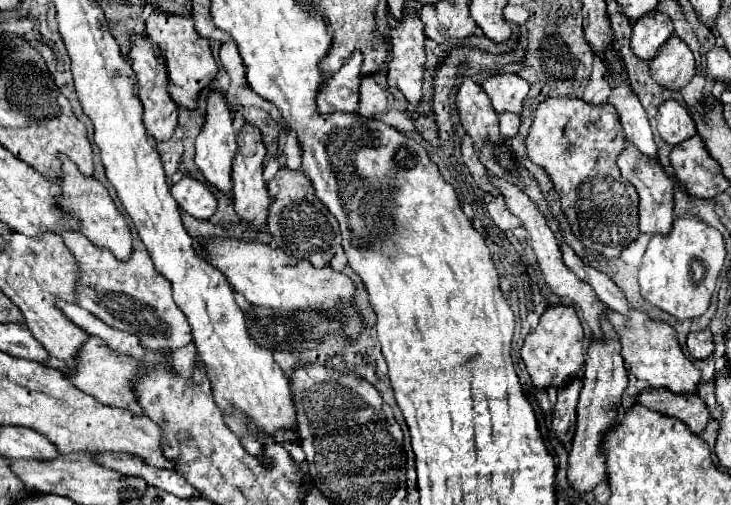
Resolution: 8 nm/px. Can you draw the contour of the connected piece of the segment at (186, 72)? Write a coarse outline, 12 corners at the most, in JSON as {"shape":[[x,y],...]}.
{"shape":[[155,9],[147,37],[165,55],[171,97],[193,109],[217,73],[191,13]]}

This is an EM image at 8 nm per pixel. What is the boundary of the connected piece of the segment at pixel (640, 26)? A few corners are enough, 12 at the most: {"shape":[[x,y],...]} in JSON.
{"shape":[[651,11],[633,23],[631,49],[649,61],[671,37],[673,21]]}

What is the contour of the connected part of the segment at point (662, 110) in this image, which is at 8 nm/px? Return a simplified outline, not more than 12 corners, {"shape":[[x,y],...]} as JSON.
{"shape":[[665,101],[657,131],[671,147],[691,139],[695,123],[687,107]]}

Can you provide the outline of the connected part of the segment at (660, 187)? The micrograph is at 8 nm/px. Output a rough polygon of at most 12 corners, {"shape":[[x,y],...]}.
{"shape":[[631,145],[621,175],[639,193],[639,231],[667,235],[673,179]]}

